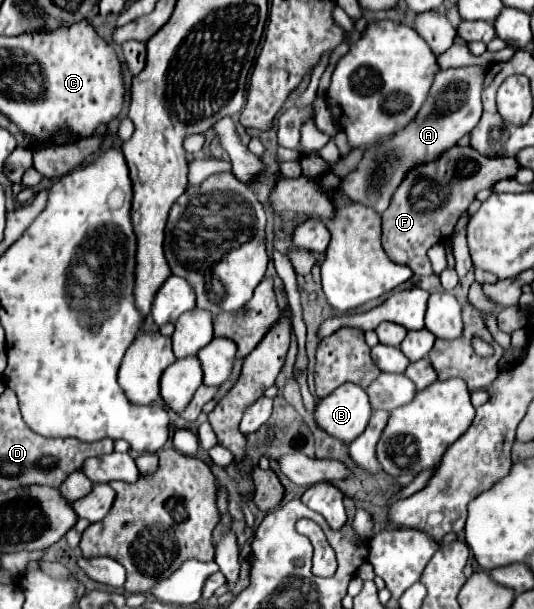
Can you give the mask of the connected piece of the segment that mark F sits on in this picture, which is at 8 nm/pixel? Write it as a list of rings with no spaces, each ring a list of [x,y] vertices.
[[[460,145],[442,153],[438,161],[412,169],[394,193],[390,207],[382,213],[382,247],[386,255],[394,263],[408,265],[416,277],[434,275],[426,251],[452,235],[460,213],[468,209],[478,191],[492,189],[500,179],[514,177],[518,169],[512,157],[484,157],[476,149]]]

